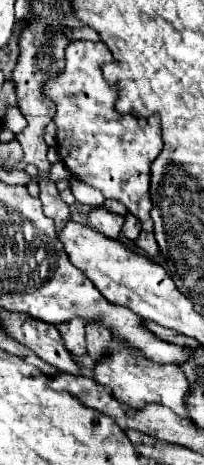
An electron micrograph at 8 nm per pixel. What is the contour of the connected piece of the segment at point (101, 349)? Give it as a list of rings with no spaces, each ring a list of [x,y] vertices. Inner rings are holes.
[[[97,322],[86,324],[85,331],[87,352],[93,358],[93,362],[97,362],[109,351],[109,342],[112,339],[111,332],[107,328],[99,326]]]

